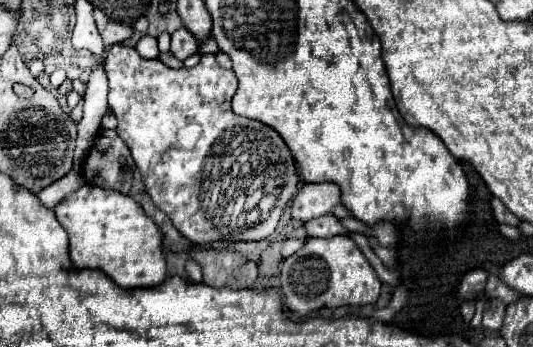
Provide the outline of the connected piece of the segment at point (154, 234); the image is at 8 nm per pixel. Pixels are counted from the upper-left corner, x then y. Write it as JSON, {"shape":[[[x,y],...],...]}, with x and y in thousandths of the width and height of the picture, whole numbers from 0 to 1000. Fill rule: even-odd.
{"shape":[[[161,527],[120,568],[101,614],[131,683],[139,769],[188,775],[233,833],[289,827],[308,810],[311,741],[304,723],[304,671],[248,568]]]}

